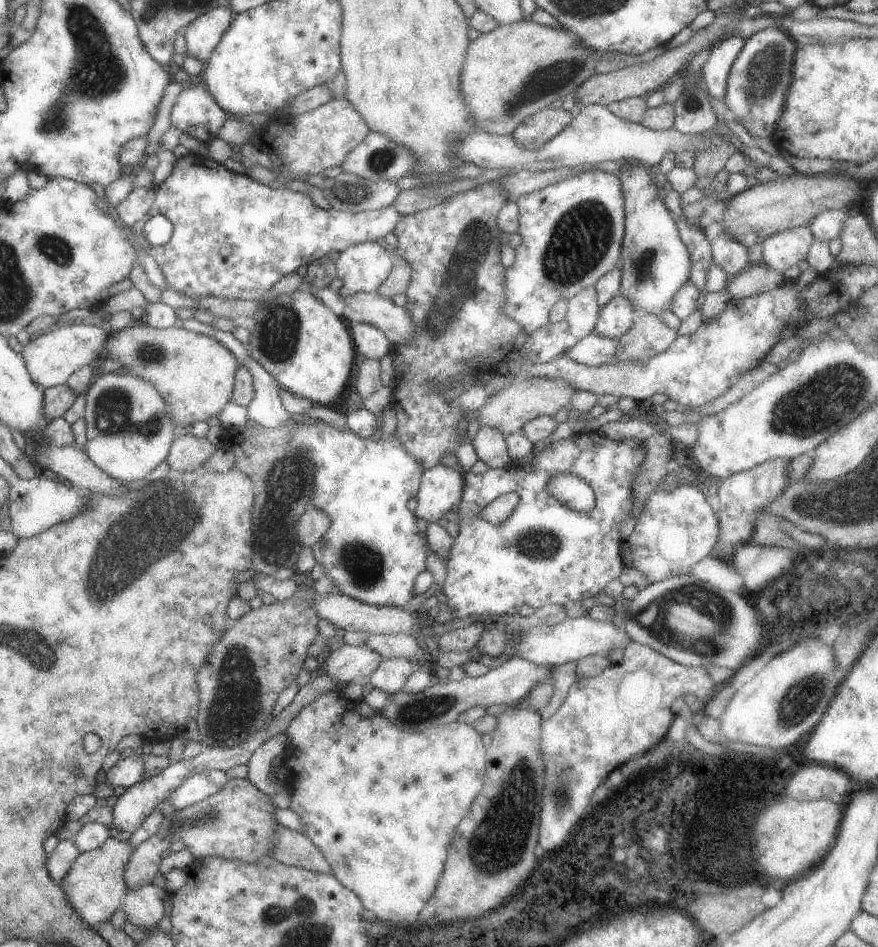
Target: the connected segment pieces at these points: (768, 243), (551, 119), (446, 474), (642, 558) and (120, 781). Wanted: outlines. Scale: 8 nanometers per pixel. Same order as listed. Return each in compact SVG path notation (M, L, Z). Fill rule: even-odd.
M808 226L775 232L763 240L761 264L781 273L805 260L813 236Z
M553 106L543 108L535 114L525 118L517 128L511 132L511 140L525 150L539 148L551 140L555 134L559 134L571 122L569 111Z
M441 465L422 471L414 496L414 518L421 518L430 524L448 516L451 508L457 506L461 500L463 475L453 468Z
M696 484L679 485L672 491L653 491L648 494L645 506L634 515L633 532L621 541L621 560L625 567L635 568L649 583L677 575L689 575L689 571L699 560L707 556L717 542L718 518L713 516L711 500L697 489Z
M136 751L128 757L118 759L106 772L101 772L100 778L109 786L126 789L142 781L144 772L141 752Z

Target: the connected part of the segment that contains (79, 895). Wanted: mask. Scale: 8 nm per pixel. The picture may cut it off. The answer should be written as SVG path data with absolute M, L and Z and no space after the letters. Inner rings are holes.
M127 835L108 837L101 846L79 853L65 876L58 882L71 910L77 914L77 918L85 926L89 926L91 929L95 929L99 922L110 919L125 894L125 864L129 862L129 858L135 850L133 846L129 846L126 837Z

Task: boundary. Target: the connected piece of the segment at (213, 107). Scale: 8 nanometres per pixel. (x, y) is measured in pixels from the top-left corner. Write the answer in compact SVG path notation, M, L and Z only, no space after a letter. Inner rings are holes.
M201 83L182 88L169 110L173 128L206 145L215 140L227 116Z

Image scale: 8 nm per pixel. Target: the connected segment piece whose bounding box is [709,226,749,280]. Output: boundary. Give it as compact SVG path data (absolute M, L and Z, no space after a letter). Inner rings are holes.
M721 226L709 242L709 250L711 250L711 264L719 266L727 280L733 278L737 272L741 272L749 263L745 246L733 240L733 236L729 236L729 232L723 230Z

